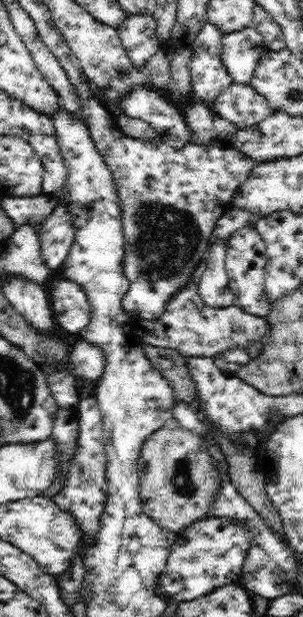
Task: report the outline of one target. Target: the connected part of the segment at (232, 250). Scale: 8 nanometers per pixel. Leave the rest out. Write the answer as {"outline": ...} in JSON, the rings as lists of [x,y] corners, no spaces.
{"outline":[[[254,225],[239,228],[235,234],[229,236],[225,242],[227,246],[225,266],[229,277],[228,287],[234,294],[233,305],[244,310],[247,314],[266,316],[270,311],[269,301],[265,295],[265,275],[268,256],[266,255],[266,244]]]}

